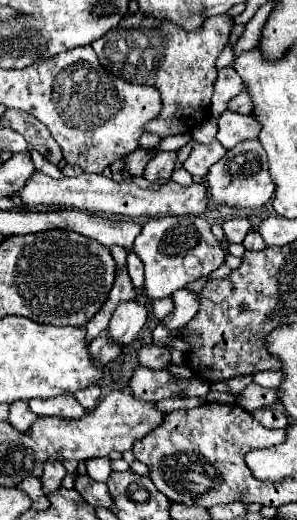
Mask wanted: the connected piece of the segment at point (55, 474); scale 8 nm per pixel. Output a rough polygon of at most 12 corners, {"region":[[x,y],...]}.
{"region":[[46,460],[42,486],[50,494],[62,486],[66,468],[60,460]]}

